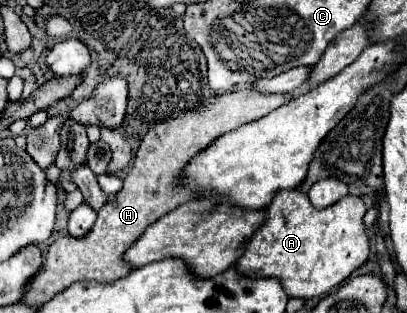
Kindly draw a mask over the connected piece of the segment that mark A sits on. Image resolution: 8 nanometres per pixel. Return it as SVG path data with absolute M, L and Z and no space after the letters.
M285 189L277 191L263 211L265 221L237 261L237 273L245 277L275 277L281 281L287 297L323 297L369 257L369 237L363 227L367 209L361 197L347 195L327 209L315 209L307 195Z

